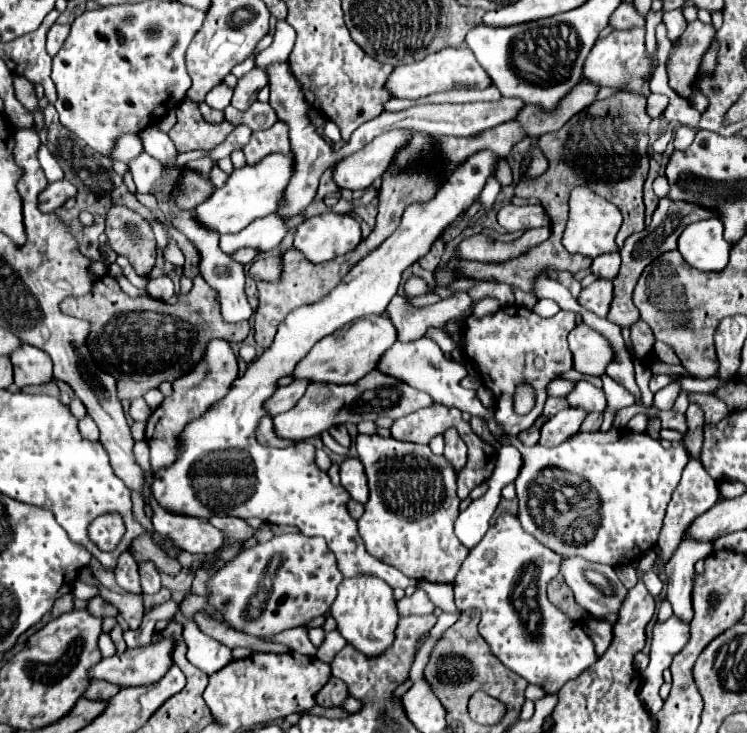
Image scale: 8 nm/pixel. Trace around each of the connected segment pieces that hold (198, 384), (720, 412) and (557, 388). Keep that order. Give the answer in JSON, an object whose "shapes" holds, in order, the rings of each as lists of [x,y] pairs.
{"shapes":[[[[225,340],[207,342],[207,348],[203,352],[201,360],[189,372],[185,372],[183,376],[173,380],[173,394],[167,396],[161,402],[161,406],[147,420],[145,440],[151,450],[153,470],[157,470],[165,464],[171,464],[177,458],[175,440],[177,440],[181,428],[185,428],[185,424],[189,424],[189,420],[201,416],[201,412],[205,412],[205,408],[209,408],[209,404],[221,400],[221,396],[225,396],[225,392],[229,392],[231,382],[235,378],[237,378],[237,356],[235,356],[231,344]]],[[[687,392],[687,394],[689,394],[689,402],[701,406],[701,410],[705,412],[705,424],[717,424],[729,415],[728,406],[717,396],[701,394],[701,392]]],[[[553,380],[549,386],[547,386],[547,392],[549,396],[565,396],[569,392],[569,388],[573,388],[575,382],[569,382],[569,380]]]]}

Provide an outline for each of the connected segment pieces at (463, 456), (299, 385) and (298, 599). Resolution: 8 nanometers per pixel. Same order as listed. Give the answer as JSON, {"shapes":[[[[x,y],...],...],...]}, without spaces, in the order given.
{"shapes":[[[[445,432],[443,438],[445,438],[443,456],[453,464],[455,472],[461,472],[461,468],[467,462],[467,446],[465,446],[465,442],[459,438],[457,432]]],[[[295,380],[289,386],[277,388],[275,394],[269,400],[265,400],[265,410],[269,412],[269,416],[281,414],[281,412],[293,408],[293,404],[305,394],[305,388],[307,386],[309,384],[305,384],[305,380]]],[[[281,534],[243,550],[213,572],[207,580],[207,606],[231,628],[249,636],[271,638],[329,612],[341,580],[337,560],[325,540]]]]}

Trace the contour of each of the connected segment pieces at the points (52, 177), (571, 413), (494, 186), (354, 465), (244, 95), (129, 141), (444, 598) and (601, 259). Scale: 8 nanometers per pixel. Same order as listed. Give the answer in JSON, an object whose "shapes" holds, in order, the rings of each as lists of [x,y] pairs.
{"shapes":[[[[41,144],[41,146],[39,146],[39,152],[41,152],[41,168],[43,168],[43,172],[45,172],[47,180],[49,180],[49,182],[63,180],[63,178],[65,178],[65,174],[63,174],[63,170],[61,170],[61,166],[57,164],[57,160],[49,154],[49,150],[47,150],[47,146],[45,146],[45,144]]],[[[565,408],[551,416],[543,426],[541,426],[541,438],[539,444],[553,448],[559,446],[563,440],[567,440],[571,434],[575,434],[585,420],[587,412],[583,408]]],[[[489,176],[489,178],[487,178],[487,184],[485,184],[483,192],[481,192],[479,204],[481,204],[485,210],[491,210],[493,202],[495,202],[495,198],[497,198],[497,194],[499,194],[499,190],[501,190],[499,180],[497,180],[495,176]]],[[[347,458],[341,464],[339,474],[341,474],[343,488],[351,494],[351,498],[361,502],[361,504],[367,504],[365,500],[369,500],[369,486],[367,486],[367,480],[365,480],[365,470],[363,470],[361,460]]],[[[253,68],[249,74],[245,74],[239,80],[233,100],[231,100],[231,106],[235,106],[237,110],[247,110],[257,100],[259,90],[269,84],[267,80],[269,80],[267,72],[261,72],[261,68]]],[[[127,132],[127,134],[123,134],[123,136],[117,138],[117,142],[115,142],[109,158],[111,158],[113,162],[119,160],[119,162],[125,162],[125,164],[127,164],[127,162],[135,160],[141,152],[143,152],[143,144],[141,144],[141,140],[139,140],[139,134]]],[[[417,582],[417,588],[425,590],[435,606],[439,606],[443,612],[457,612],[453,602],[453,588],[449,584],[429,584],[429,582]]],[[[619,254],[597,256],[597,258],[593,258],[591,274],[599,276],[599,278],[603,278],[603,280],[615,280],[615,276],[619,274],[619,264],[621,264]]]]}

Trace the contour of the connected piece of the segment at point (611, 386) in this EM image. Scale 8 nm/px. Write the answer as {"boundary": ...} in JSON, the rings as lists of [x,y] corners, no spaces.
{"boundary":[[[603,374],[603,376],[599,376],[601,380],[603,380],[603,390],[605,390],[605,396],[607,396],[607,404],[609,404],[609,408],[607,408],[607,412],[605,412],[605,420],[603,420],[603,424],[601,424],[601,430],[609,430],[609,424],[613,422],[613,414],[615,414],[615,410],[619,410],[619,408],[625,408],[625,406],[633,406],[635,404],[635,396],[627,390],[627,388],[623,388],[621,384],[617,384],[613,378],[609,378],[607,374]]]}

